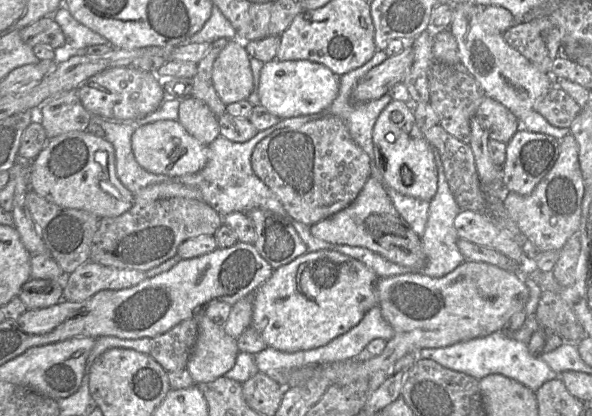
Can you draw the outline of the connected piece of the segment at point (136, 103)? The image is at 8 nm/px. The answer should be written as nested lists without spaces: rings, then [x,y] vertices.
[[[115,67],[104,70],[87,79],[77,89],[83,107],[92,116],[114,119],[139,119],[155,111],[166,99],[162,79],[156,72],[147,72],[134,68]]]

